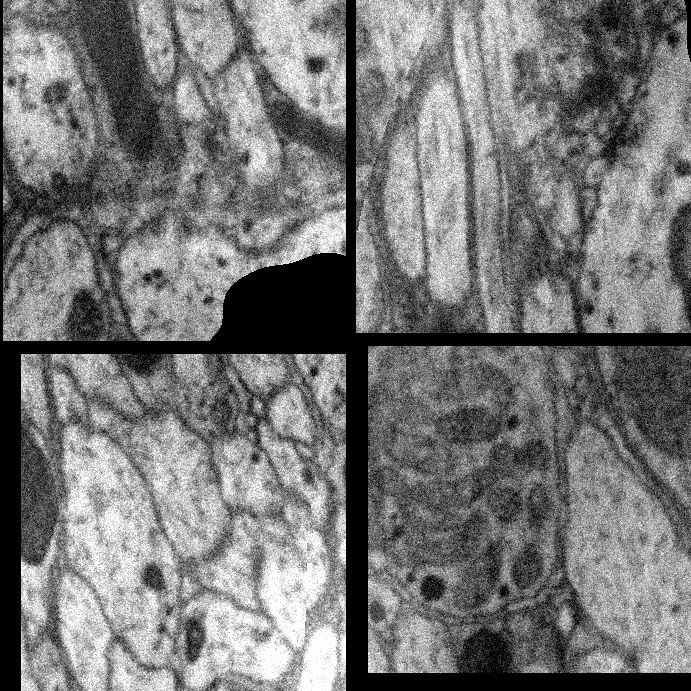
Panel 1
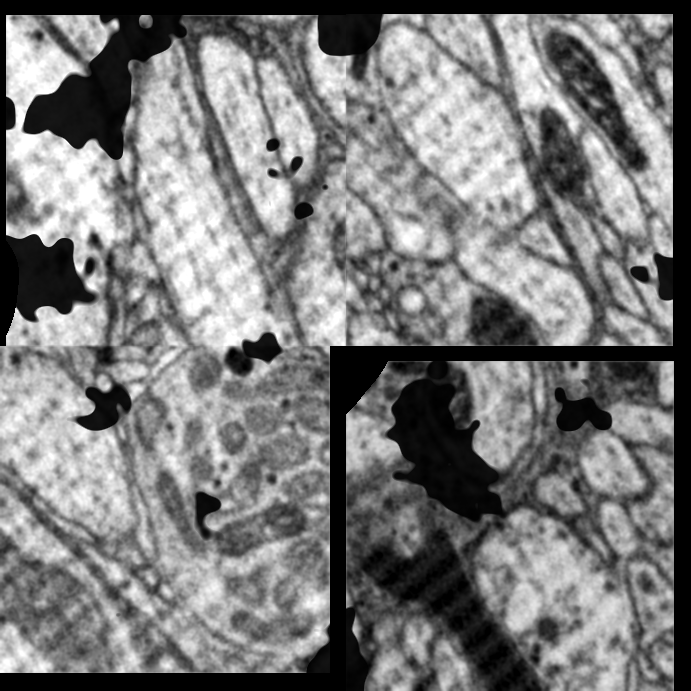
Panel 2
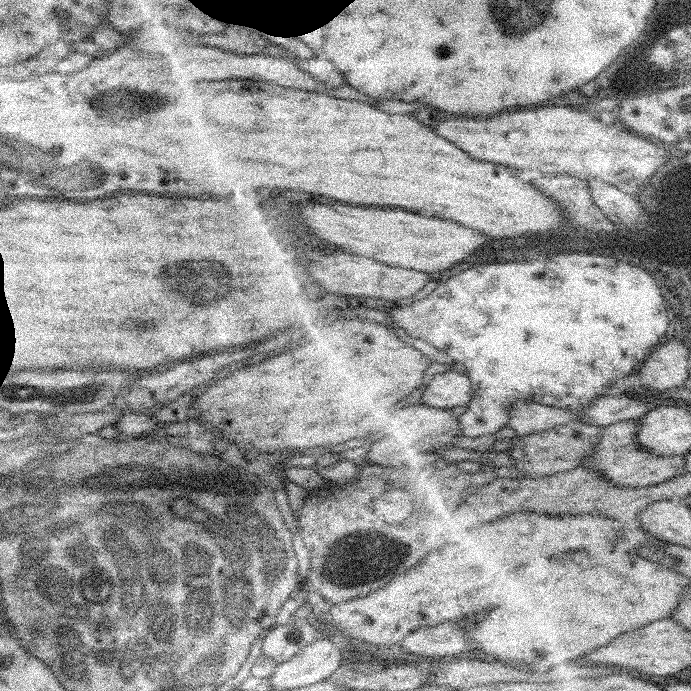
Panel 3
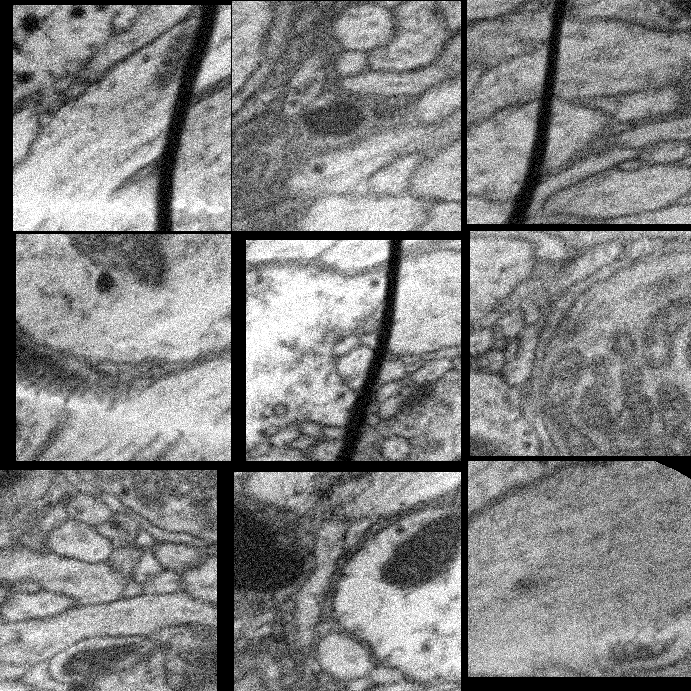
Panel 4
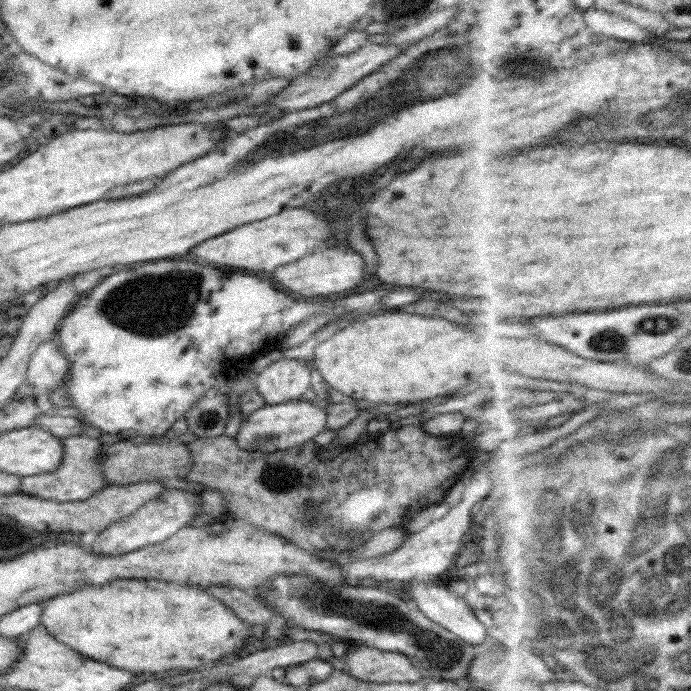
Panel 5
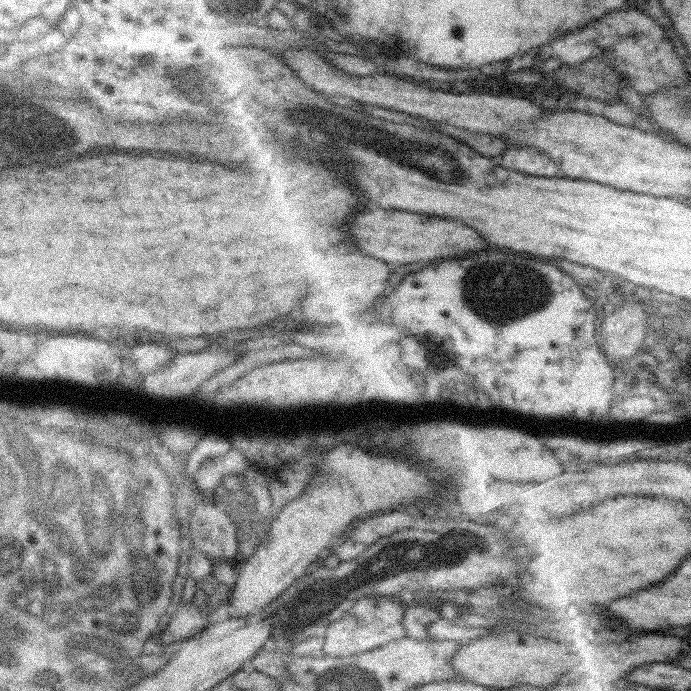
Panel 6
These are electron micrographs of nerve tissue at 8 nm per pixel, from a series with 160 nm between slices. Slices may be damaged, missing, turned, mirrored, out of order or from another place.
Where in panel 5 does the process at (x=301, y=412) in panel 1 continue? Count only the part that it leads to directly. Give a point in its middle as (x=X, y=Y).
(x=286, y=381)

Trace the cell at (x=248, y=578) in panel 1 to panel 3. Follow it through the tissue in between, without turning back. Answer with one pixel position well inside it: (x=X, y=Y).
(x=618, y=456)

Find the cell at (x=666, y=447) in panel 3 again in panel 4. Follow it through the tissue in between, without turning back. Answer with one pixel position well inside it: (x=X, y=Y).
(x=361, y=29)

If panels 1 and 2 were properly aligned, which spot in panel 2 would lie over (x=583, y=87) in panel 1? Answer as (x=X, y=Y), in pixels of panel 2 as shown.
(x=161, y=318)

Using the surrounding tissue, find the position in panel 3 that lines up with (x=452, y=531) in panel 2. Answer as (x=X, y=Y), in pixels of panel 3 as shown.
(x=663, y=264)

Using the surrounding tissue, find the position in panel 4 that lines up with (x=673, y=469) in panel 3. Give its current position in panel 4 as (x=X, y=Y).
(x=405, y=60)

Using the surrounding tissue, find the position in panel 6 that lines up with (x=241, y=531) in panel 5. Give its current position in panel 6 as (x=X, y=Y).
(x=444, y=488)

